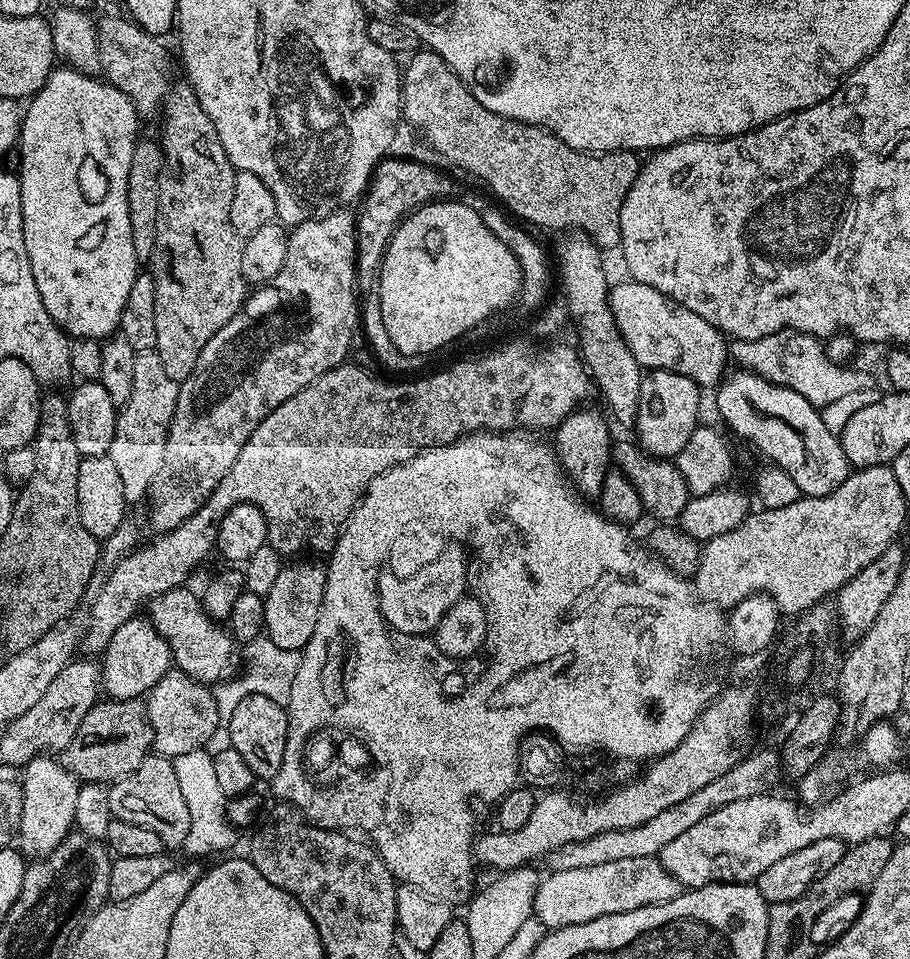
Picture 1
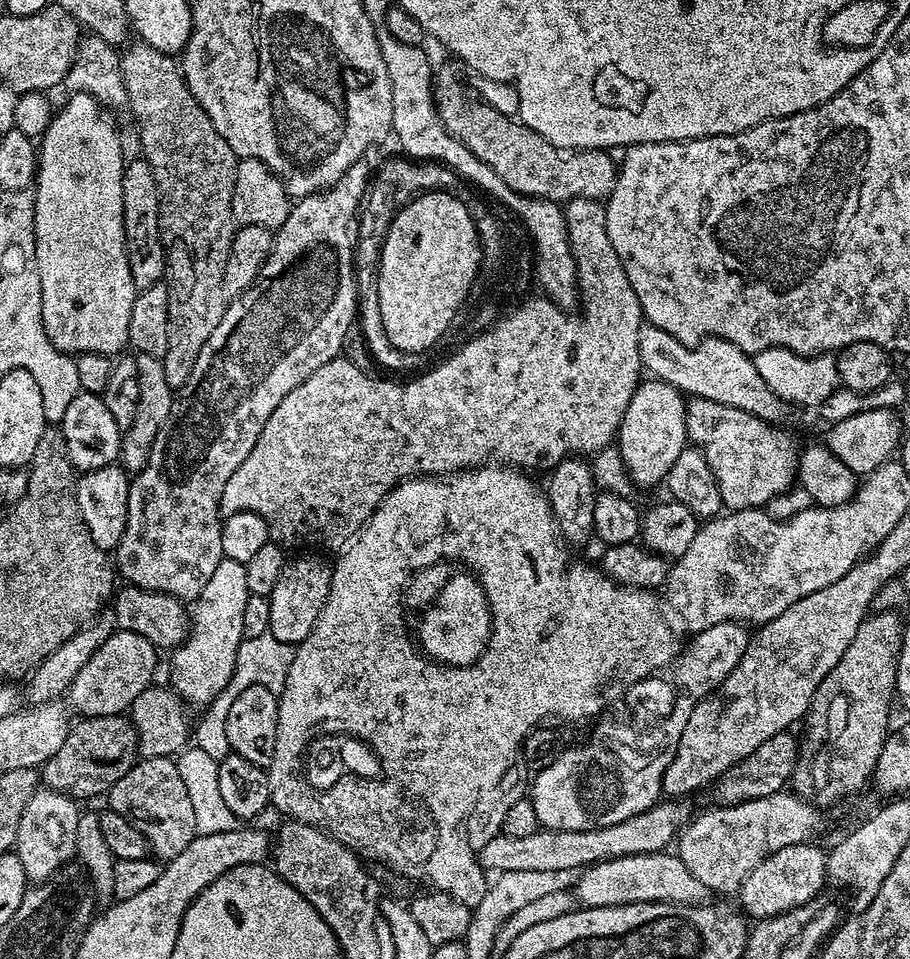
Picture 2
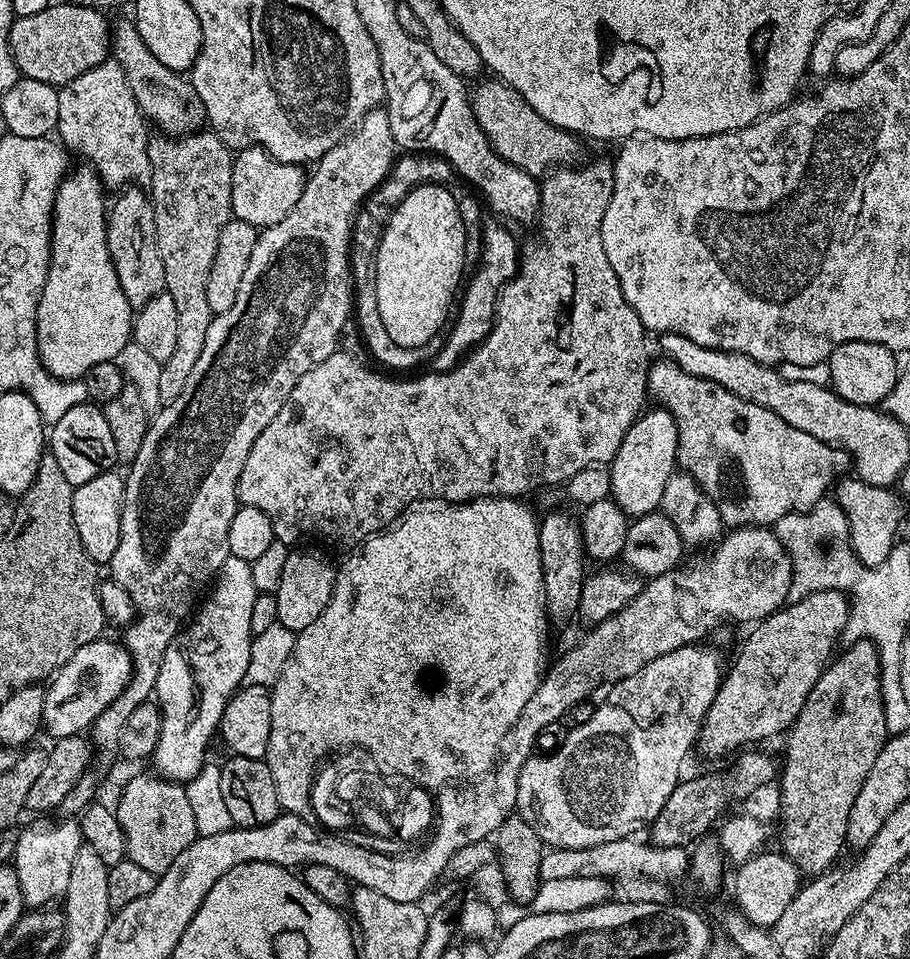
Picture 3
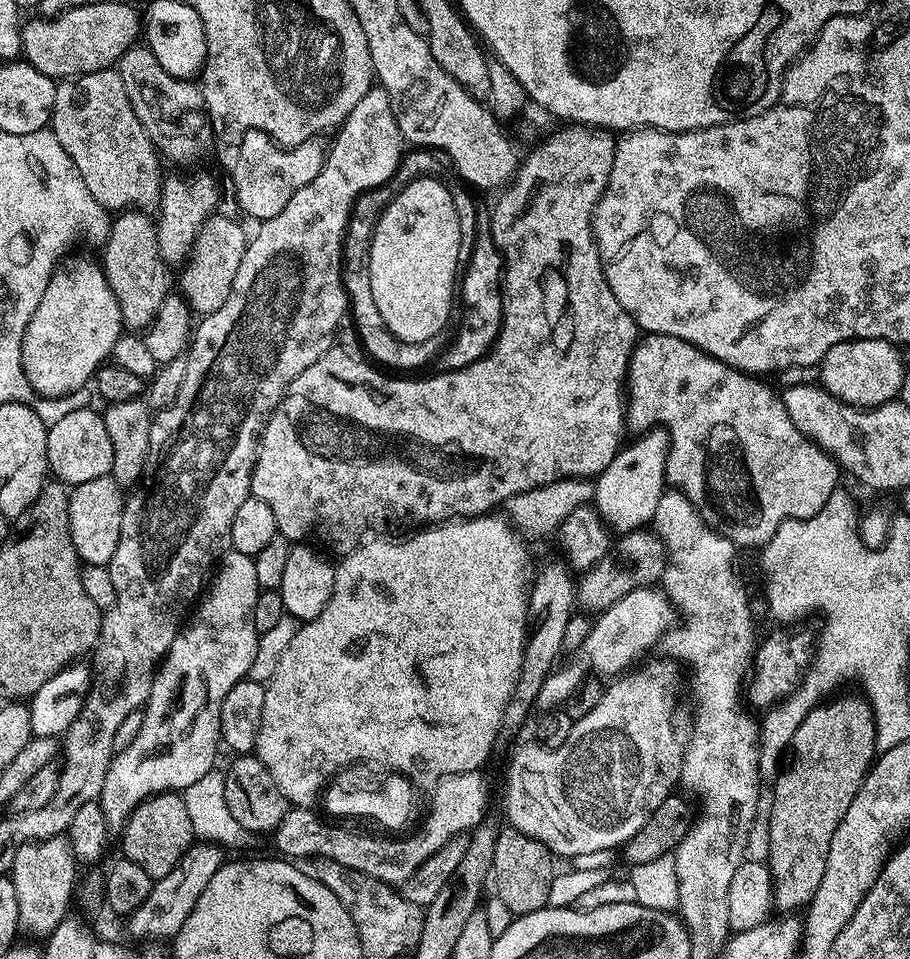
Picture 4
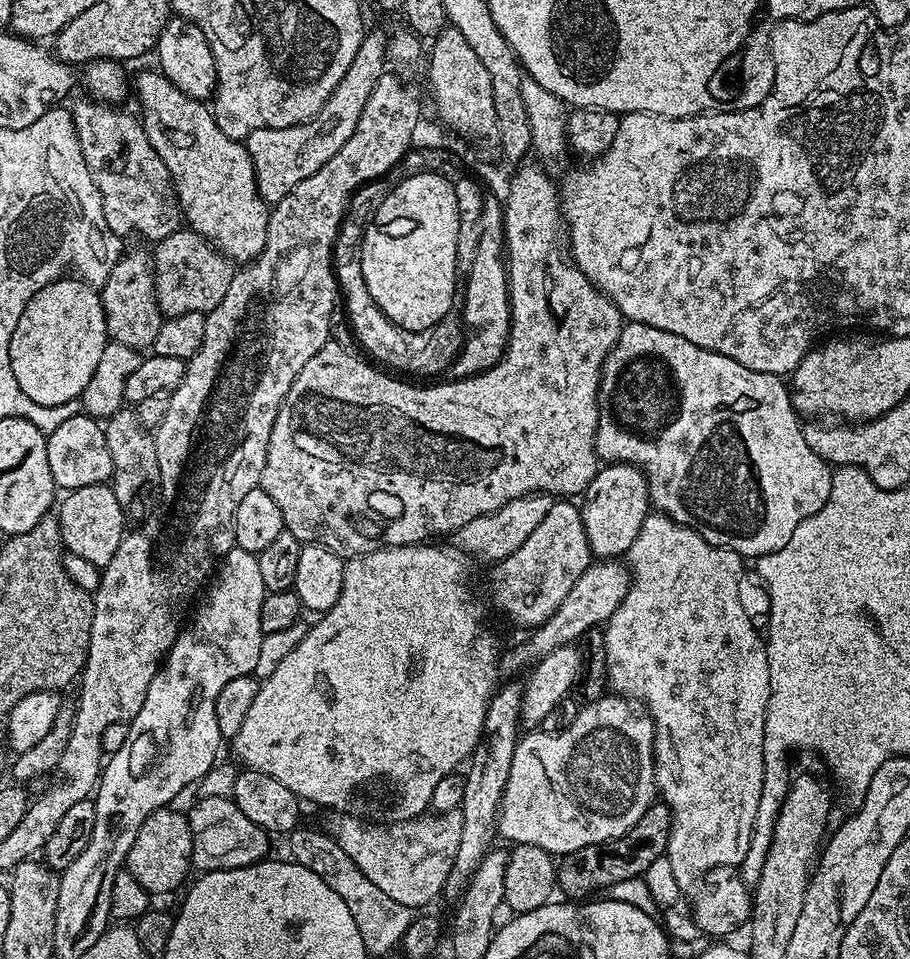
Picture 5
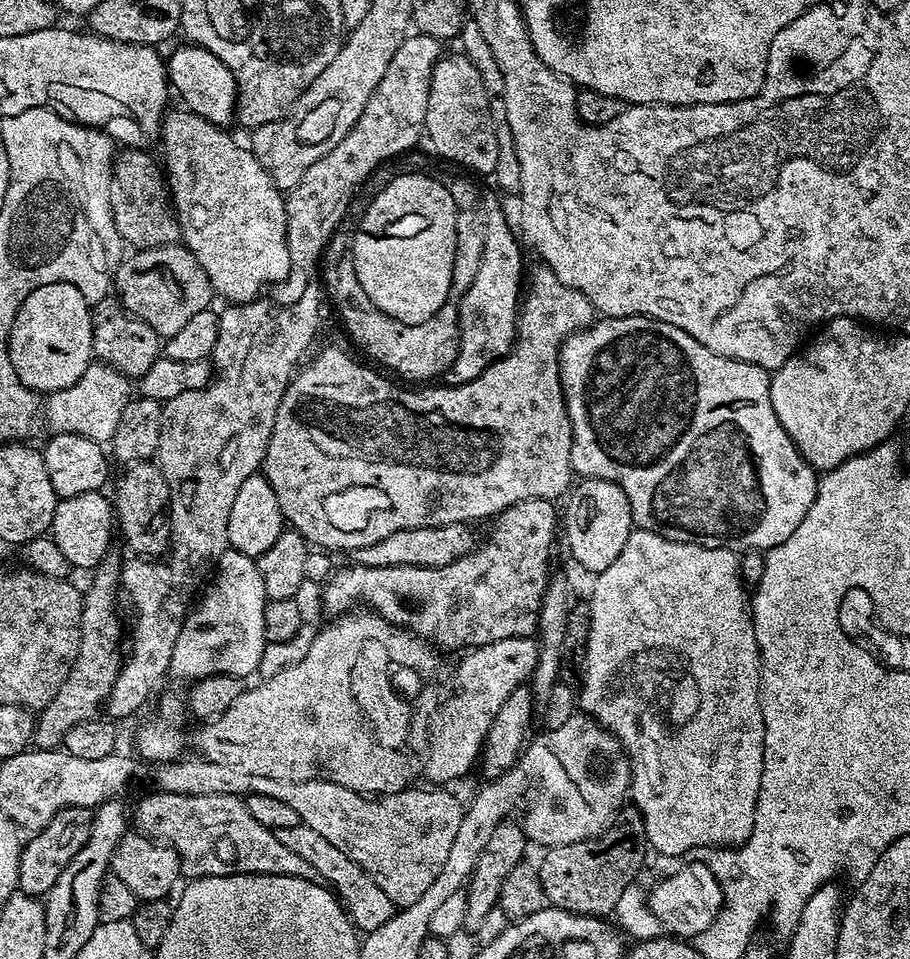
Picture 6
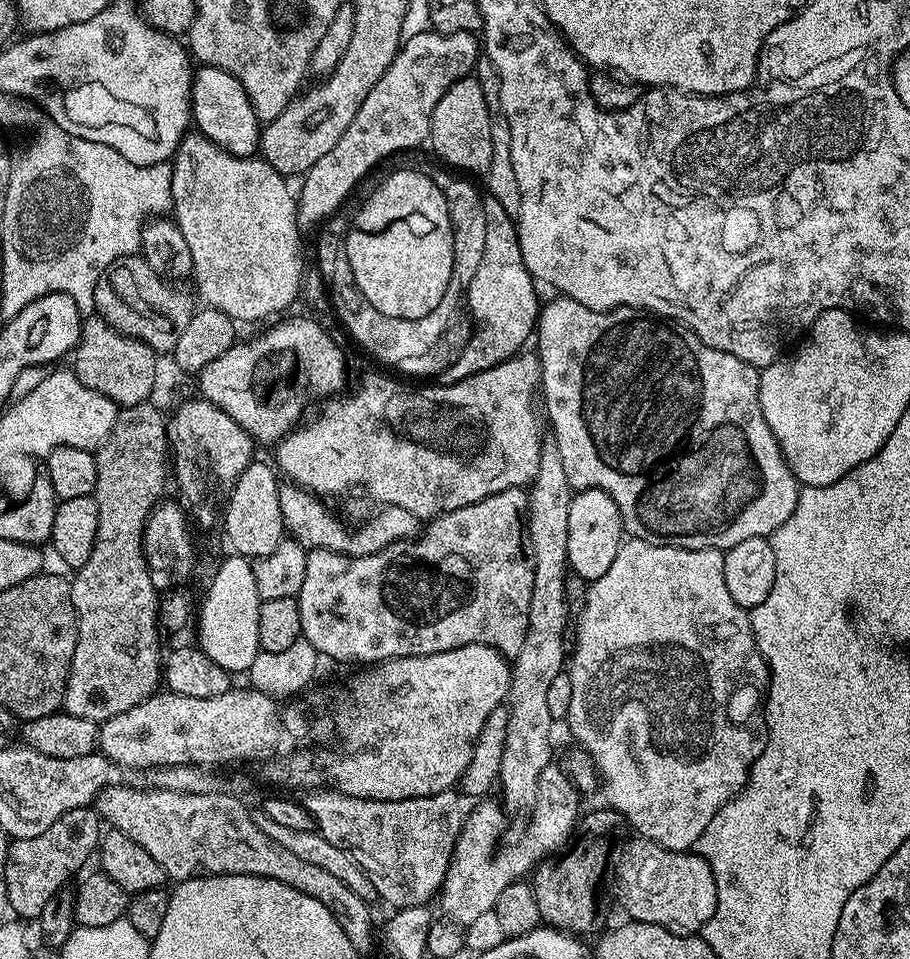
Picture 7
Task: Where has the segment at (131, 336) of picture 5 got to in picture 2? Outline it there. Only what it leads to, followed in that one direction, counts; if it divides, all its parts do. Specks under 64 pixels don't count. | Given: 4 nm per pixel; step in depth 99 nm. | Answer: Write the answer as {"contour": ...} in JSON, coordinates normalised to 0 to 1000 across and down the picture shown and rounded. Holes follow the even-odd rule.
{"contour":[[[157,165],[142,166],[136,172],[134,181],[134,231],[138,244],[138,265],[143,273],[143,290],[147,290],[147,298],[153,302],[177,295],[180,291],[180,258],[176,247],[176,203],[169,190],[169,181],[163,168]]]}

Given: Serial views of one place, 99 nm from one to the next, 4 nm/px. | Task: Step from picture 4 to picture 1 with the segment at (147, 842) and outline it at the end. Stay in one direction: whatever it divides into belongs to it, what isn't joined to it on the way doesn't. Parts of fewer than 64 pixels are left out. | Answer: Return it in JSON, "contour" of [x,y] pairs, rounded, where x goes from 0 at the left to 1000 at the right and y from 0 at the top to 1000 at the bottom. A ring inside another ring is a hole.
{"contour":[[[164,786],[156,799],[152,799],[152,803],[135,809],[119,822],[119,831],[126,854],[147,857],[147,861],[160,861],[160,865],[169,865],[169,870],[178,874],[181,885],[201,885],[209,870],[209,840],[204,840],[204,831],[200,828],[200,820],[188,791]]]}

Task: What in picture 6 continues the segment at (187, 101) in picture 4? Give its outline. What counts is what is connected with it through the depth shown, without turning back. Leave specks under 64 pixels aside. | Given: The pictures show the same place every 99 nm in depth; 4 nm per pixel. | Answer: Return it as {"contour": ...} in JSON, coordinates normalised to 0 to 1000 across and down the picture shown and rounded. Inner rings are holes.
{"contour":[[[205,115],[197,116],[186,116],[180,122],[178,155],[182,187],[189,216],[198,233],[200,253],[215,266],[226,282],[238,310],[247,309],[255,317],[273,317],[287,312],[295,299],[298,301],[311,296],[321,284],[323,264],[316,260],[316,214],[313,201],[299,189],[276,153],[268,151],[267,154],[243,130],[226,127],[226,123]]]}

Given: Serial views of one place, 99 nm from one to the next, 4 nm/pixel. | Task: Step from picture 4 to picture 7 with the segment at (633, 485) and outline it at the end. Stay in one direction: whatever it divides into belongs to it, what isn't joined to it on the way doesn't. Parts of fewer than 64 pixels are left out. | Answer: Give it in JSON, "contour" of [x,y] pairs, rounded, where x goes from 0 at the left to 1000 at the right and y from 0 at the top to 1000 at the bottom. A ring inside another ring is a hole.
{"contour":[[[640,509],[630,516],[626,523],[626,561],[622,561],[624,570],[624,591],[641,605],[652,606],[662,603],[666,594],[670,594],[670,586],[675,586],[675,578],[679,578],[687,562],[684,536],[679,536],[679,528],[675,528],[675,519],[656,509]]]}

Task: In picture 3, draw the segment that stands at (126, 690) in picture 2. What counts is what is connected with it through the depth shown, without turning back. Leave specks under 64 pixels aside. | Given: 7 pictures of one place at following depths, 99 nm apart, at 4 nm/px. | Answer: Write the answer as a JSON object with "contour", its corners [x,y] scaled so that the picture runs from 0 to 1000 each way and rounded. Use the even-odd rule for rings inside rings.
{"contour":[[[111,665],[90,674],[73,694],[65,697],[56,706],[48,724],[49,764],[67,772],[74,767],[96,764],[108,745],[121,736],[134,724],[145,706],[145,684],[131,670]]]}

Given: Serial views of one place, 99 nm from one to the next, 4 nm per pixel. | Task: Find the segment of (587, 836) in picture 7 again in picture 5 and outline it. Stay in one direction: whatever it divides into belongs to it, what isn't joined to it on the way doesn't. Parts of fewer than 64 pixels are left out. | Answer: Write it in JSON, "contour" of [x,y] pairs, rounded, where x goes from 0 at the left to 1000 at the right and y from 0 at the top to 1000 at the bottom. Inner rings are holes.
{"contour":[[[719,836],[710,845],[710,849],[705,849],[705,853],[701,853],[701,857],[695,863],[691,871],[681,872],[677,876],[667,876],[664,880],[654,880],[653,882],[644,882],[640,886],[631,886],[624,889],[614,898],[611,907],[611,921],[614,929],[621,930],[624,936],[651,936],[663,928],[670,928],[679,920],[686,920],[689,917],[707,914],[711,906],[723,895],[729,894],[734,886],[734,867],[738,860],[738,846],[734,844],[734,839],[729,836]]]}

